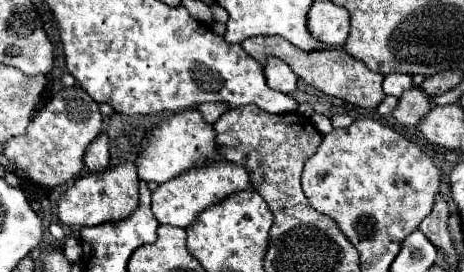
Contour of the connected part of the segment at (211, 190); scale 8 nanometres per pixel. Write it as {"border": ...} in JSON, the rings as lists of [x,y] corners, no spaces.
{"border":[[[215,161],[207,167],[193,167],[183,171],[181,175],[173,177],[171,181],[159,185],[151,193],[151,203],[153,203],[153,213],[159,223],[163,225],[173,225],[173,227],[189,227],[189,223],[209,205],[219,203],[231,193],[251,189],[249,183],[249,173],[245,167],[239,167],[229,161]]]}

